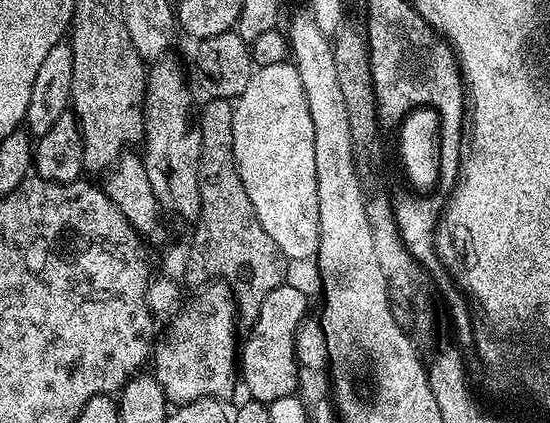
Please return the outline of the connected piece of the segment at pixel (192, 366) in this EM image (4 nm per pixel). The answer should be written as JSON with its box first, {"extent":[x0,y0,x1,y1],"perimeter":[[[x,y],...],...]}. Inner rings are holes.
{"extent":[154,283,238,406],"perimeter":[[[208,283],[201,289],[204,290],[193,301],[185,300],[171,314],[170,320],[172,322],[168,325],[168,341],[162,342],[160,346],[157,344],[154,349],[154,361],[156,357],[154,376],[158,379],[166,399],[173,406],[185,405],[194,399],[202,399],[203,397],[228,399],[232,388],[238,385],[238,337],[236,341],[238,310],[236,299],[232,295],[232,290],[224,283]]]}

